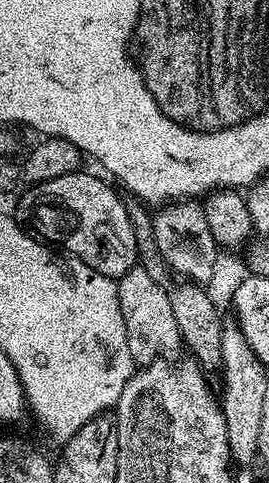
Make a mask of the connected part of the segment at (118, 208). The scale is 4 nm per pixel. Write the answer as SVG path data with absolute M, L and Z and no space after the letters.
M86 171L64 174L27 187L27 192L18 200L16 216L39 240L57 246L63 253L71 252L73 259L118 281L139 263L136 230L126 209L126 200L118 197L119 189Z

